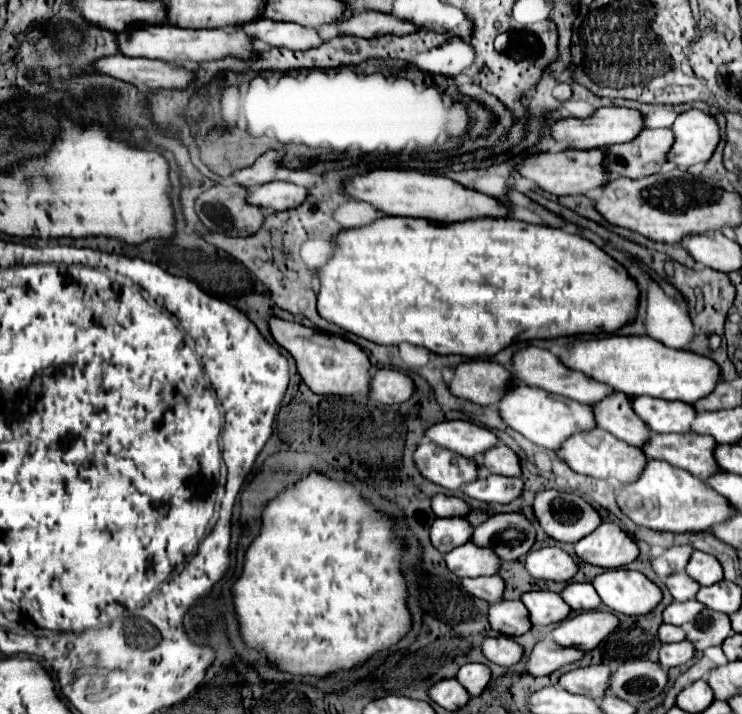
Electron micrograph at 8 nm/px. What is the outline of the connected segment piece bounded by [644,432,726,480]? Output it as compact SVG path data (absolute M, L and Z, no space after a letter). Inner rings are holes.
M694 432L688 434L652 434L644 454L654 460L666 460L676 468L688 470L690 474L706 480L710 472L726 472L718 468L714 460L714 448L718 442L712 436L700 436Z

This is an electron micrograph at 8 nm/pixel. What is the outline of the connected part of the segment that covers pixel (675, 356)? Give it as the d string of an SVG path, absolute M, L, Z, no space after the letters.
M606 336L576 342L576 346L570 350L570 358L564 360L564 364L598 382L612 386L618 392L624 392L630 398L646 394L690 404L708 396L716 388L720 378L720 368L714 360L698 356L690 350L668 348L650 336Z

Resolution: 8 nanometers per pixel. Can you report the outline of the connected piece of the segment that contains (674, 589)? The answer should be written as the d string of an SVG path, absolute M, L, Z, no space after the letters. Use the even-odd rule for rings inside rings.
M678 572L678 574L672 574L666 578L666 586L670 588L674 600L678 602L684 602L684 600L690 600L696 596L696 592L700 590L700 584L690 580L690 576L686 576L686 572Z

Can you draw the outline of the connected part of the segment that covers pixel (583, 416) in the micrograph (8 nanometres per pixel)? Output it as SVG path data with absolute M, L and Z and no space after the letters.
M524 384L508 388L498 404L498 410L514 430L518 430L534 444L544 446L552 452L560 452L566 438L570 438L572 434L596 428L596 420L590 404L578 404L576 400L566 400L550 392L542 392L542 388L530 388Z

